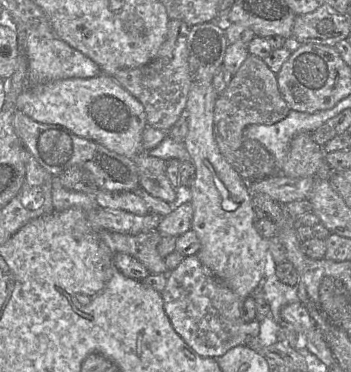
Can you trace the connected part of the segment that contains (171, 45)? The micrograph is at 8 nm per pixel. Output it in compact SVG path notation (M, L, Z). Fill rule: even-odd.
M170 19L168 34L157 55L146 65L117 71L114 79L145 108L149 127L169 132L186 109L193 80L189 70L187 38L190 27L177 19Z

